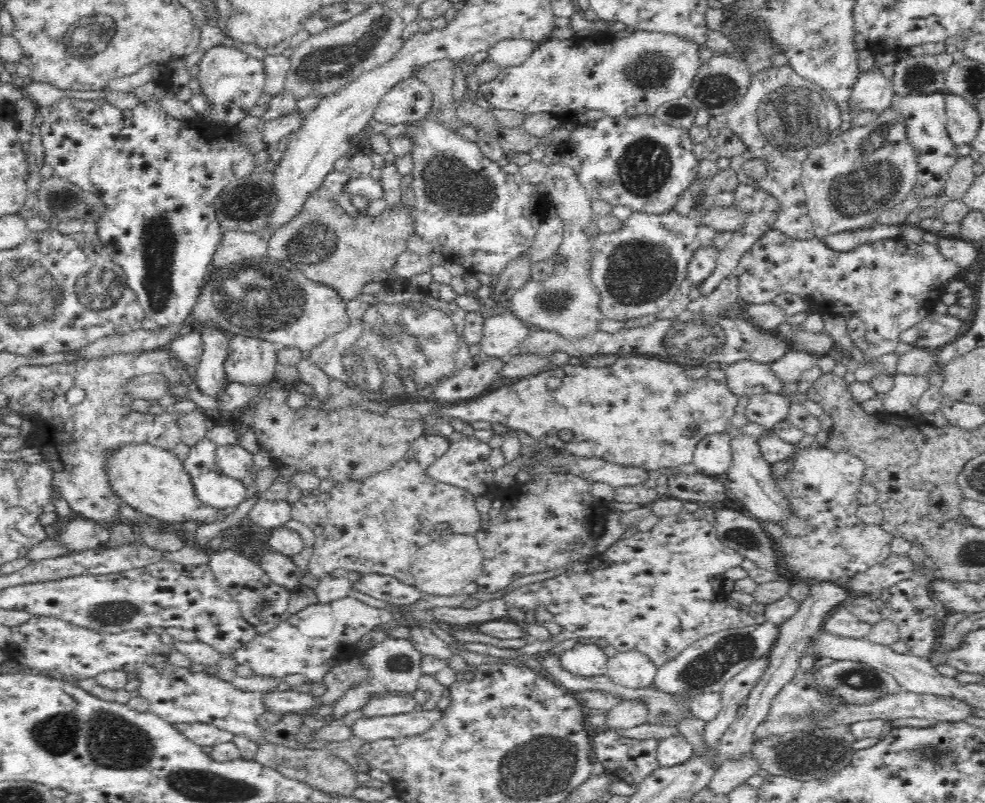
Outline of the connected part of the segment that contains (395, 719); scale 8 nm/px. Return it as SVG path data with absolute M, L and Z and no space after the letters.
M439 708L414 709L404 714L362 717L351 727L354 735L368 742L374 739L417 735L430 730L434 726L434 722L442 718L442 712L443 710Z

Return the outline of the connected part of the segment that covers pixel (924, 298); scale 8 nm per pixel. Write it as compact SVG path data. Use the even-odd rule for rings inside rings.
M776 228L768 230L737 261L732 274L738 277L742 302L762 305L772 302L778 294L789 293L808 300L823 314L843 313L850 339L868 359L893 353L900 342L899 335L933 312L935 304L945 294L948 281L959 278L966 269L944 258L935 244L914 243L901 236L858 246L848 252L836 252L815 237L808 240L790 238Z

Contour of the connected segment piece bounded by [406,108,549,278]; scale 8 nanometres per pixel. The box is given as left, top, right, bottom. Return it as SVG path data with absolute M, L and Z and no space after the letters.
M432 108L425 115L406 123L414 162L412 182L408 186L415 200L414 232L421 240L432 244L434 252L444 255L448 264L460 264L469 273L484 272L496 278L532 246L541 221L548 216L548 196L538 192L536 185L524 182L519 172L508 173L500 164L486 158L476 141L442 126L442 122L438 122L438 112Z

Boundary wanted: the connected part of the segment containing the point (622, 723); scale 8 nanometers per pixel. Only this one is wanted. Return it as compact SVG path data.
M637 700L620 701L616 706L608 710L606 722L600 726L600 730L614 732L615 730L628 730L634 726L644 724L647 715L647 706Z

